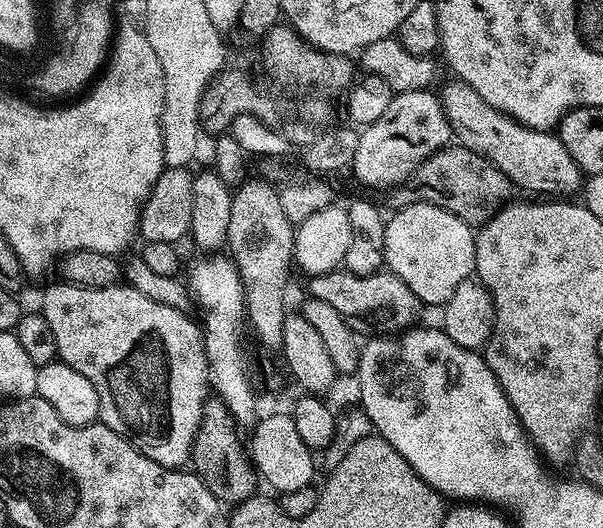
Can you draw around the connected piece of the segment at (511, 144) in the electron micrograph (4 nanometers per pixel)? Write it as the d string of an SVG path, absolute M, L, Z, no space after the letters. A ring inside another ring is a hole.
M448 78L444 89L439 89L440 105L452 127L452 135L463 147L482 154L506 178L511 180L517 189L525 188L528 192L549 192L549 197L564 198L567 192L581 187L582 173L570 158L566 146L562 146L559 135L551 131L539 132L522 126L514 118L494 110L482 102L478 90L474 90L465 80Z

